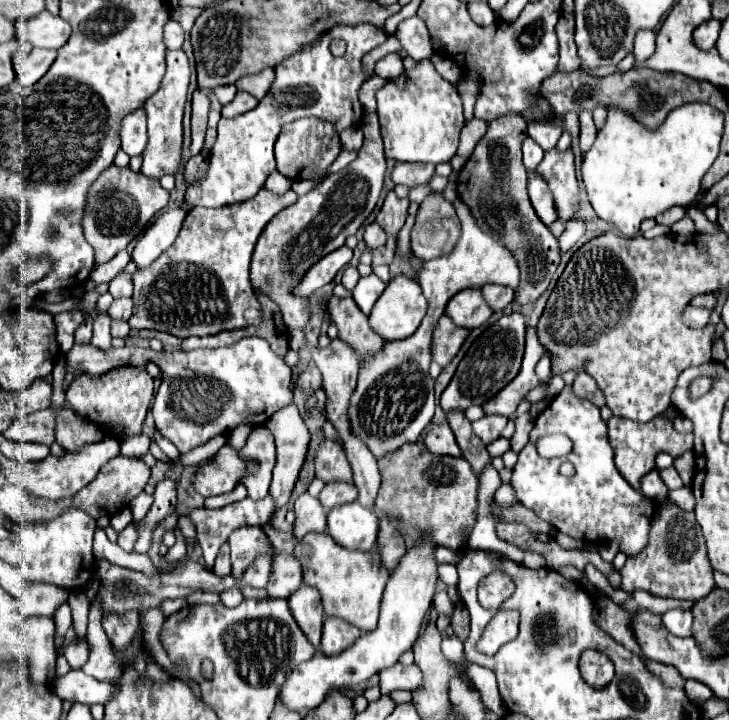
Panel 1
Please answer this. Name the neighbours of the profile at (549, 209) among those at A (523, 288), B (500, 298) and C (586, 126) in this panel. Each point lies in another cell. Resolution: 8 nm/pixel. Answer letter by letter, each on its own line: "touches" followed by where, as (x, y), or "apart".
A: touches (531, 202)
B: apart
C: apart

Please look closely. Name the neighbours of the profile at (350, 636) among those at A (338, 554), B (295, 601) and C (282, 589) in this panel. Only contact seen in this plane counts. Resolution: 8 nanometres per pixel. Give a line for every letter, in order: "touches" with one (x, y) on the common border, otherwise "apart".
A: touches (346, 621)
B: touches (321, 633)
C: apart

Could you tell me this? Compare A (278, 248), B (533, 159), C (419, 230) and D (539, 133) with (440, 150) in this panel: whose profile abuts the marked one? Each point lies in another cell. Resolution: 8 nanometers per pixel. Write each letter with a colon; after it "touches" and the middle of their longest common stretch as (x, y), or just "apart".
A: touches (380, 134)
B: apart
C: apart
D: apart

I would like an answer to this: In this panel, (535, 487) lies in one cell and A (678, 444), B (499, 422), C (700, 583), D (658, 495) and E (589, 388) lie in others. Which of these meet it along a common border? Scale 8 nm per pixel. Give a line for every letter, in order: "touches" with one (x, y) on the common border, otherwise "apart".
A: touches (615, 464)
B: apart
C: touches (648, 533)
D: touches (648, 497)
E: touches (583, 398)

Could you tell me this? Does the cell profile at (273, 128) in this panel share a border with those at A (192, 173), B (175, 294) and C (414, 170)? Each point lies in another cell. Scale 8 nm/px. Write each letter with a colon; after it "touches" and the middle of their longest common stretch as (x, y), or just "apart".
A: touches (204, 175)
B: touches (228, 203)
C: apart

